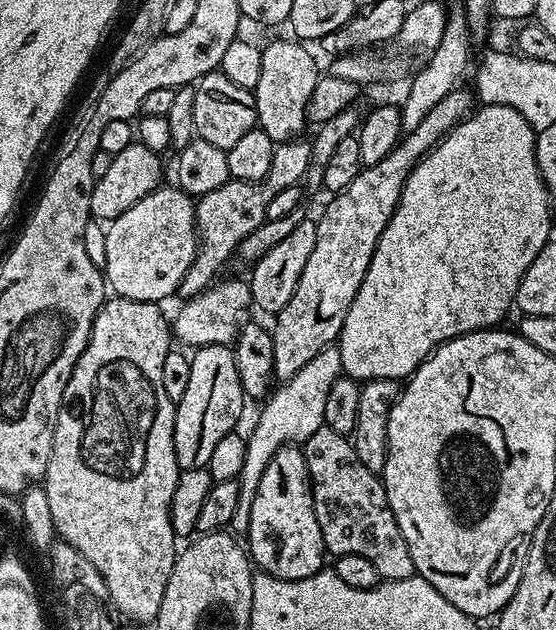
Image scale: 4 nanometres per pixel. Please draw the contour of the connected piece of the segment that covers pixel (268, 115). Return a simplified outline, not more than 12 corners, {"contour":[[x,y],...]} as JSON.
{"contour":[[306,43],[263,48],[257,127],[276,142],[308,127],[321,69]]}

